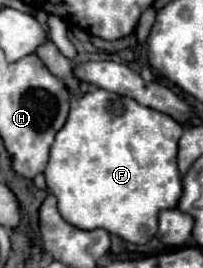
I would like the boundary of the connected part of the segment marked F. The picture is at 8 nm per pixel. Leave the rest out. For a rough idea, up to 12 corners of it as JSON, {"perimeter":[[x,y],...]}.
{"perimeter":[[108,90],[56,134],[66,222],[132,244],[176,208],[184,128]]}

